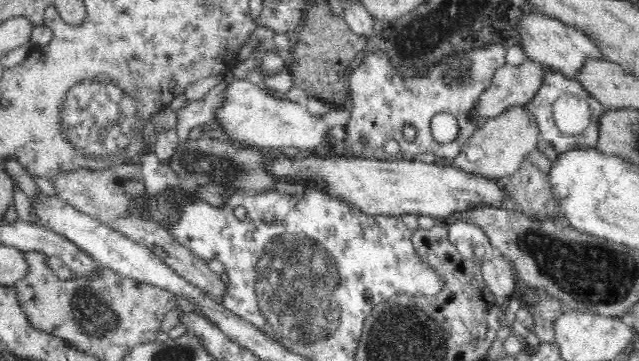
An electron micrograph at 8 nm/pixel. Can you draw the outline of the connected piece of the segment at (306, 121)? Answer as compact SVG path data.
M237 79L227 84L227 101L225 105L215 113L215 120L220 124L222 130L231 140L250 148L259 148L273 153L278 153L284 148L297 147L305 153L320 150L326 144L327 133L330 133L334 127L345 126L349 121L348 110L346 107L332 106L330 113L326 115L311 115L307 106L298 102L275 99L269 94L263 92L257 85L247 81L247 79Z

